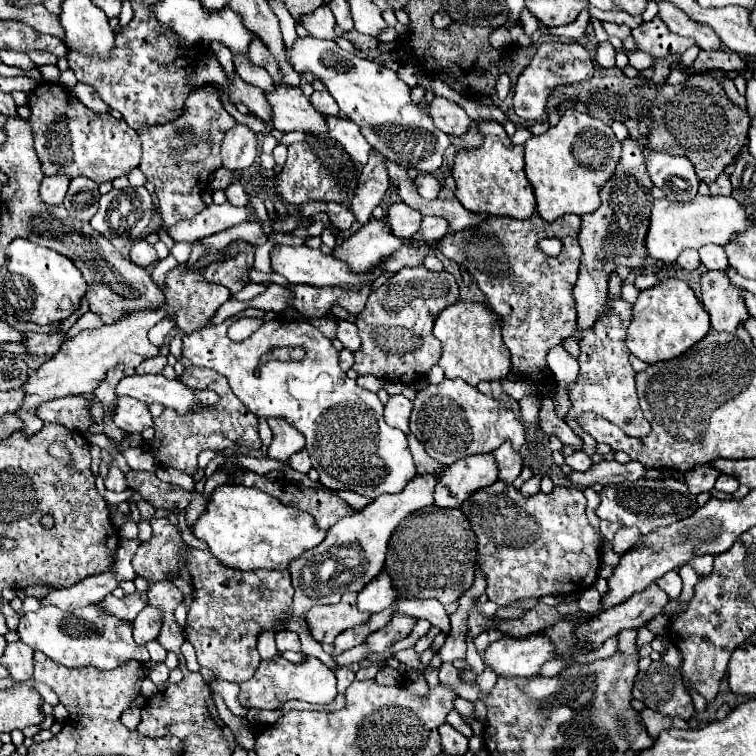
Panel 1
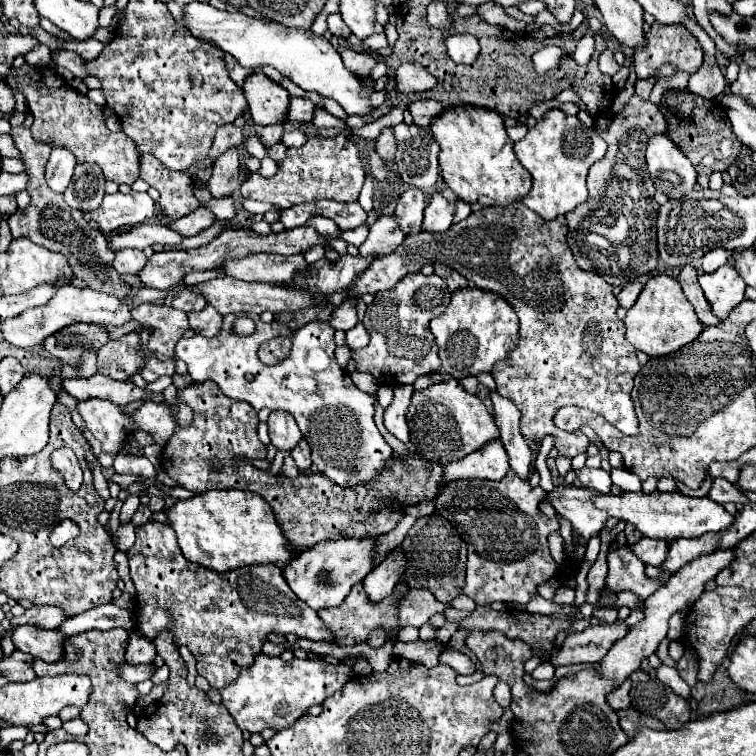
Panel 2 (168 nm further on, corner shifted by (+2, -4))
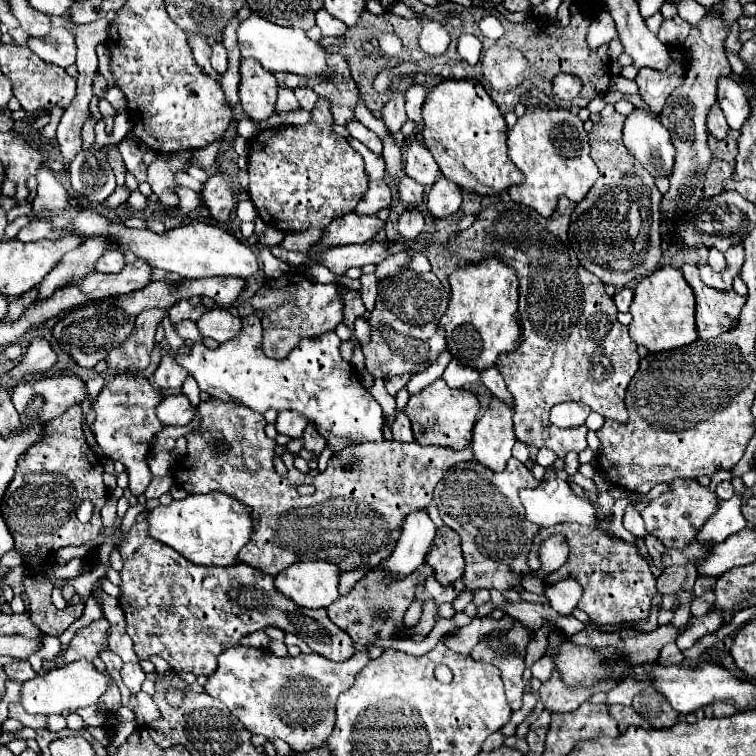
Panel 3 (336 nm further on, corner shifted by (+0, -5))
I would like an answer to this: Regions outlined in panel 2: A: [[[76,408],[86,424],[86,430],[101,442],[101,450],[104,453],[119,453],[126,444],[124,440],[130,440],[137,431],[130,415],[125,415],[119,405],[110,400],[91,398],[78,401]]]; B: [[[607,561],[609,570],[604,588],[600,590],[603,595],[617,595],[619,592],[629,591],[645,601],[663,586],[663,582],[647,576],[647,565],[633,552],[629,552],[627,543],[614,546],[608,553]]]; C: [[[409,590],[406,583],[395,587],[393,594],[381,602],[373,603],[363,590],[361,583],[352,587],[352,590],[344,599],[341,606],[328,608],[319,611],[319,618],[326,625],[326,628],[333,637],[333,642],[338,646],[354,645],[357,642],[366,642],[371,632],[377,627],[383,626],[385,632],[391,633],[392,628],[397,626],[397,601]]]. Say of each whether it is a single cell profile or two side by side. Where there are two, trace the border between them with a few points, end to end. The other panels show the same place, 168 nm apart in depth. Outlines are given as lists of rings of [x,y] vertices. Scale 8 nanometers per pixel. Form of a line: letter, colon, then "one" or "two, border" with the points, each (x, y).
A: one
B: one
C: one

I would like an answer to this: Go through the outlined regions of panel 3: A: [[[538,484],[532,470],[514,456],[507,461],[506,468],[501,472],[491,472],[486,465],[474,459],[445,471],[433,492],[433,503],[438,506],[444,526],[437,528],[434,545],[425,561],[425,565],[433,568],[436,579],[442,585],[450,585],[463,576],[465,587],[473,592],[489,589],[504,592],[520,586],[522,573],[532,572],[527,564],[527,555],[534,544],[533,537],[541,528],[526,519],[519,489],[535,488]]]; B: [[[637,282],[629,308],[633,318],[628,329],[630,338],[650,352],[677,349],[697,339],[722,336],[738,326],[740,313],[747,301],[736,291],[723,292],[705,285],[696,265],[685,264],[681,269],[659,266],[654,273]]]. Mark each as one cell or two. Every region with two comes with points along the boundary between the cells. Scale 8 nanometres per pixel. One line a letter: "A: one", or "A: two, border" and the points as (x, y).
A: two, border (444, 525), (447, 525), (459, 536), (461, 553), (465, 564), (463, 575)
B: two, border (681, 269), (681, 273), (691, 289), (695, 300), (694, 320), (697, 338)

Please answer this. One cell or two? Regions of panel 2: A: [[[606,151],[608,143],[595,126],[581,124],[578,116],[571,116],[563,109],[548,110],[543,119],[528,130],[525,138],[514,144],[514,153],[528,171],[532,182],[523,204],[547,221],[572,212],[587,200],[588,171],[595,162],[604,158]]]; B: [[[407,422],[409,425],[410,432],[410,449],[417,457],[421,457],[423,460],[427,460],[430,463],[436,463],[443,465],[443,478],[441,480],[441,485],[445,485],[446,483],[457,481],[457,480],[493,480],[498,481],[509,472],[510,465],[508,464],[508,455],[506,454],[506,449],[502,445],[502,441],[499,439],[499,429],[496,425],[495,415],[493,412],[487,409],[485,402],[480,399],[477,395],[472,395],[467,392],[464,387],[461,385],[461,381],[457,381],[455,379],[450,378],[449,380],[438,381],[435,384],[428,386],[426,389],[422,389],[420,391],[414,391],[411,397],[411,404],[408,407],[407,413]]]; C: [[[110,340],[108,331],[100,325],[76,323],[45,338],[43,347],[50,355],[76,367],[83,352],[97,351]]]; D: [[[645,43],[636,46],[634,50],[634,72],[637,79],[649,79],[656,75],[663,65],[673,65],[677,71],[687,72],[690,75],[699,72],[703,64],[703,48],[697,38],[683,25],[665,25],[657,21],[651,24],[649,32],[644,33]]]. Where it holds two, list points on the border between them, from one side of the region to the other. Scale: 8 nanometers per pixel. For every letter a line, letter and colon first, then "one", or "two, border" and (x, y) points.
A: one
B: two, border (498, 439), (493, 439), (456, 461), (443, 465)
C: one
D: one

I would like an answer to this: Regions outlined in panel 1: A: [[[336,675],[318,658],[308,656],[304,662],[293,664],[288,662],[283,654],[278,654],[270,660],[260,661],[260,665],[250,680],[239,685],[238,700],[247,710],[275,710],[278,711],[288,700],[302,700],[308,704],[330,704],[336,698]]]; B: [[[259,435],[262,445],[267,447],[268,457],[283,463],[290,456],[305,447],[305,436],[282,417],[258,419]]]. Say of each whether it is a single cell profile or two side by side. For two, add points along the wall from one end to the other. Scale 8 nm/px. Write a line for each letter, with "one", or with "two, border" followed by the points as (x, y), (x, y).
A: one
B: two, border (267, 419), (267, 426), (271, 431), (272, 437), (268, 447)

